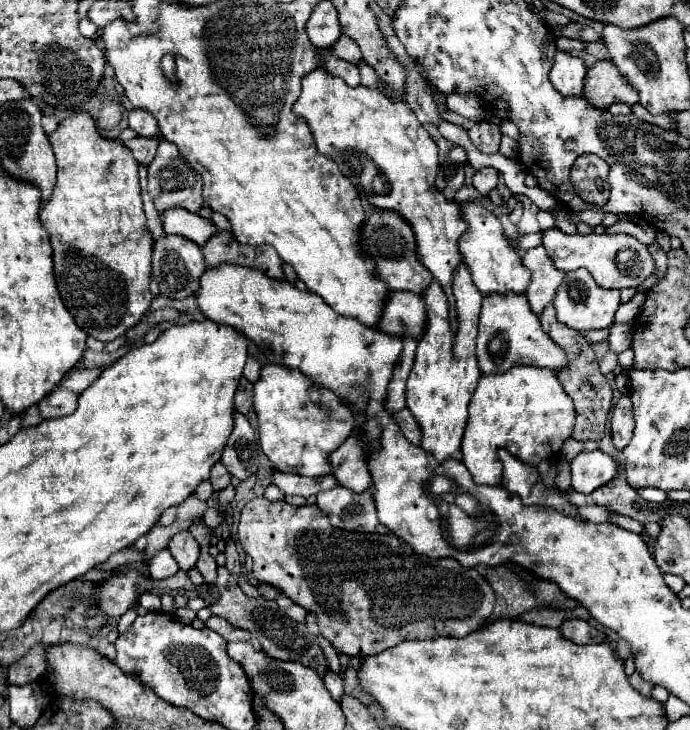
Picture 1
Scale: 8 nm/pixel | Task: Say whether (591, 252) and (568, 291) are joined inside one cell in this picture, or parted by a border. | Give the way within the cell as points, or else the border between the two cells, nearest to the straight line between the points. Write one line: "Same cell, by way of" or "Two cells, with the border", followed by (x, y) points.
Two cells, with the border (566, 273), (578, 269), (587, 269), (599, 286), (602, 286), (606, 289), (620, 290)

